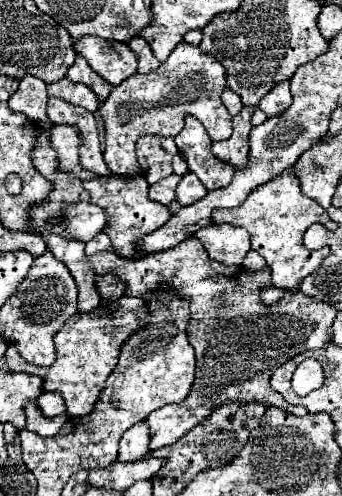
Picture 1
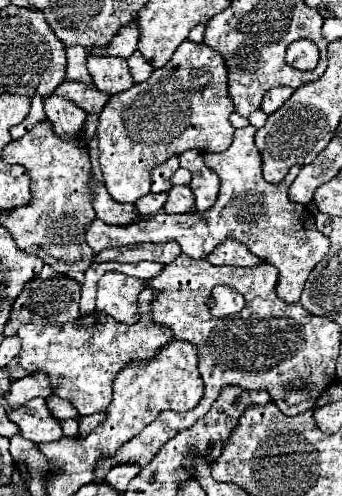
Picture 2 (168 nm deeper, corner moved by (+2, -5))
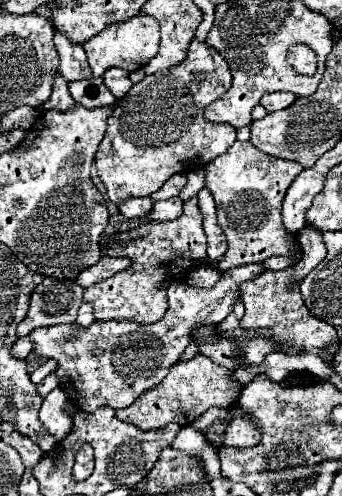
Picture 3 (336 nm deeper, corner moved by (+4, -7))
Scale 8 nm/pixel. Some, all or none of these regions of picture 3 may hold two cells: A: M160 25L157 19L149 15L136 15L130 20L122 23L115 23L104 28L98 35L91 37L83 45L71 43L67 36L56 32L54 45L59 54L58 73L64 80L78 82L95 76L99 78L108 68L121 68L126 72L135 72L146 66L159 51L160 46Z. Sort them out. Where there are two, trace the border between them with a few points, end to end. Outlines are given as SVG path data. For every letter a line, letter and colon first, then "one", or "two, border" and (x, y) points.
A: two, border (82, 45), (86, 62), (92, 75)

